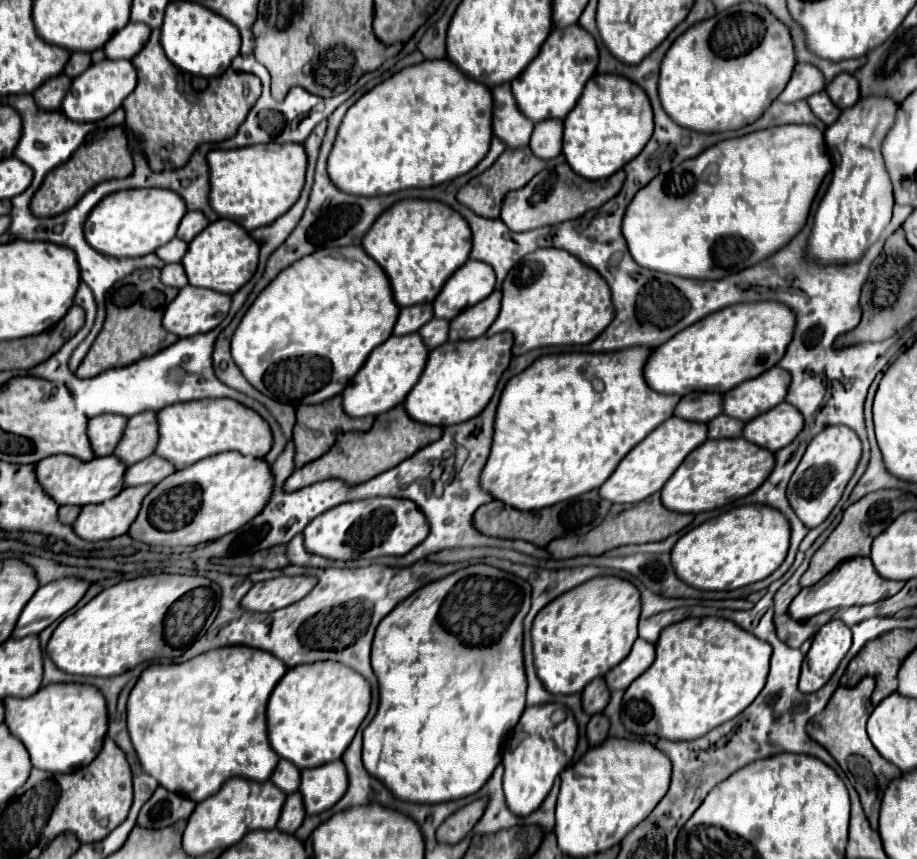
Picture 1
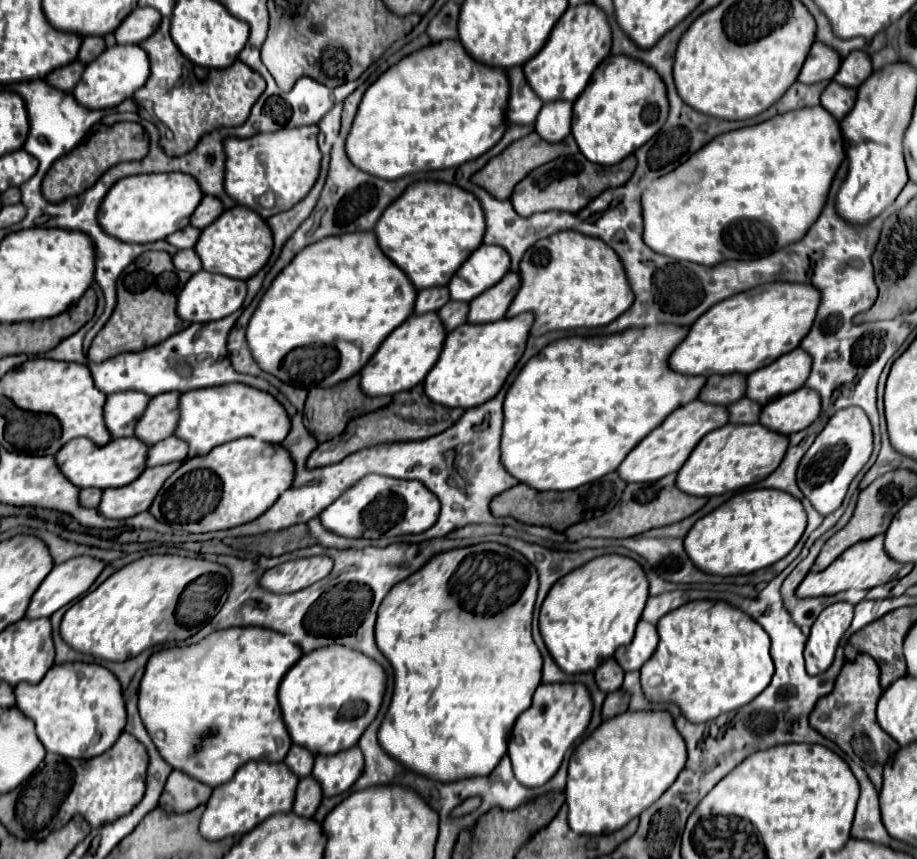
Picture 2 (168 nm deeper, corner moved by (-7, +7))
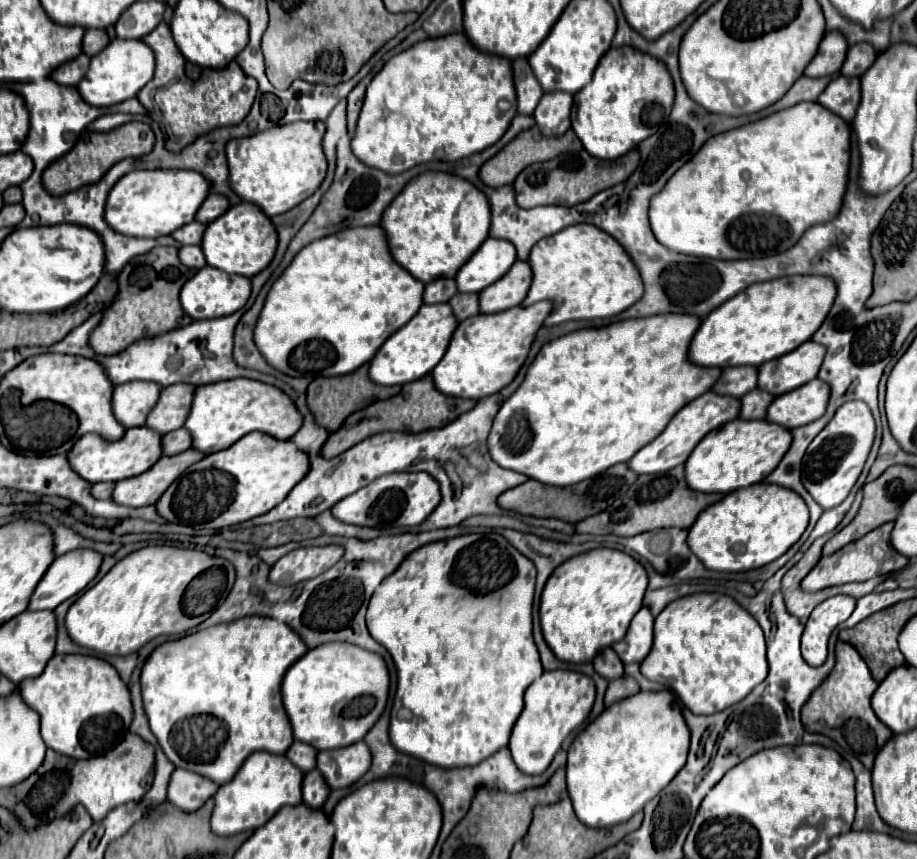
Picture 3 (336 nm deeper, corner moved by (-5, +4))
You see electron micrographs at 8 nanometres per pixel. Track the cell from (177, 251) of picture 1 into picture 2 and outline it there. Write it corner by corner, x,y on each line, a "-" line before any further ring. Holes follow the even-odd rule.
187,226
171,236
167,236
167,242
173,244
177,250
185,250
185,248
193,248
197,244
197,238
199,238
201,230
199,228
193,228
193,226

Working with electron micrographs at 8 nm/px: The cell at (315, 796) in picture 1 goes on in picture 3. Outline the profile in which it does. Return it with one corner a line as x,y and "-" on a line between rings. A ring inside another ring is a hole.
365,741
333,751
319,751
317,755
317,769
325,775
325,781
331,789
353,785
365,775
369,763
371,755
369,747
365,747

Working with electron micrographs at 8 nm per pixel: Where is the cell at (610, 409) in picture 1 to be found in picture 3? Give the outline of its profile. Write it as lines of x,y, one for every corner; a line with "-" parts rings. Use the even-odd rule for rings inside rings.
655,315
649,319
625,319
625,321
617,321
617,323
609,323
605,327
597,327
597,329
579,329
573,333
567,333
563,337
557,337
549,343
545,343
539,351
539,355
535,357
535,361
531,363
531,367
527,369
525,381
519,385
519,389
501,405
499,413
493,419
493,427
489,433
489,455
491,459
505,467
505,469
513,469
517,473
525,473
529,479
537,479
541,483
547,485
557,485
557,487
565,487
565,485
575,485
583,479
595,477
599,473
603,473
605,469
613,467
615,463
621,461
629,461
641,447
645,447
647,443
651,443
659,433
663,433
663,429
667,427
667,423
673,419
673,415
683,409
687,403
691,403
693,399
697,399
699,395
703,395
705,391
709,391
713,387
713,383
719,379
721,369
719,367
701,367
689,361
689,345
691,339
695,335
695,331
699,329
701,319
693,317
693,315

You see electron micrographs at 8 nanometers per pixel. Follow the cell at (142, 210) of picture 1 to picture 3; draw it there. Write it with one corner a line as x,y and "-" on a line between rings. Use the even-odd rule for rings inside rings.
189,169
131,171
123,175
109,191
105,205
105,219
117,233
129,237
155,239
161,235
171,235
177,227
191,223
207,195
209,195
209,183
197,171

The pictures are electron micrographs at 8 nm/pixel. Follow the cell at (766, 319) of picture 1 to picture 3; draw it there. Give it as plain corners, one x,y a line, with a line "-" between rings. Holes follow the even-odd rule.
795,275
781,277
773,281
763,281
749,285
745,291
737,293
733,299
725,301
717,311
711,311
699,331
691,341
691,361
703,367
733,367
733,365
763,365
765,361
777,359
801,343
809,341
817,327
825,321
829,307
833,305
833,295
837,295
837,287
833,287
833,279
825,279
823,275

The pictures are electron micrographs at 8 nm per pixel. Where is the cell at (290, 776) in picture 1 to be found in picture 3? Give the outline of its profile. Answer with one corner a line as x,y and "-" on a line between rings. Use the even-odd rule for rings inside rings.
295,741
291,747
289,747
289,751
287,751
287,757
303,771
303,773
307,773
307,771
311,771
311,769
315,769
315,763
317,763
317,749
315,747
311,747
309,743
301,743
301,741

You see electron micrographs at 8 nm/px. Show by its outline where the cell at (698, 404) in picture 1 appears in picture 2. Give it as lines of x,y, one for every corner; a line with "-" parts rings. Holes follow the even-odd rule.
731,374
731,376
709,376
707,384
699,392
699,400
707,404
719,404
729,406
743,398
745,394
745,376
743,374

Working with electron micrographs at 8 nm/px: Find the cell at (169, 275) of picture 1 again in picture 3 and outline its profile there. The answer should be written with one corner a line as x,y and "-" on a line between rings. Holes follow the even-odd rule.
185,245
179,249
179,259
185,267
195,267
195,269
201,269
207,265
205,257
203,257
203,251
199,245

